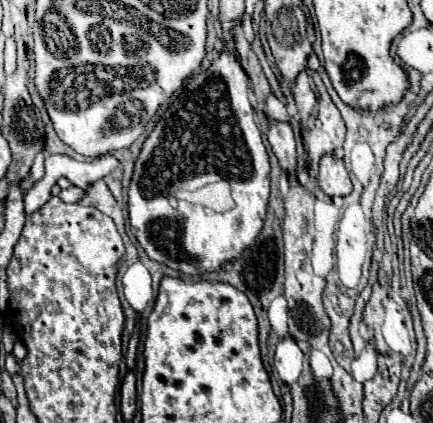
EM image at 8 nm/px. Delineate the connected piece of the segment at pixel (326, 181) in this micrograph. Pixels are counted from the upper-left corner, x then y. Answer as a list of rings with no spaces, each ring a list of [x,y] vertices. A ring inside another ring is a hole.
[[[327,154],[319,162],[319,188],[327,196],[347,196],[351,192],[351,180],[343,160]]]

